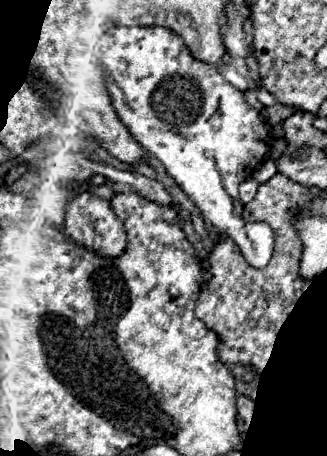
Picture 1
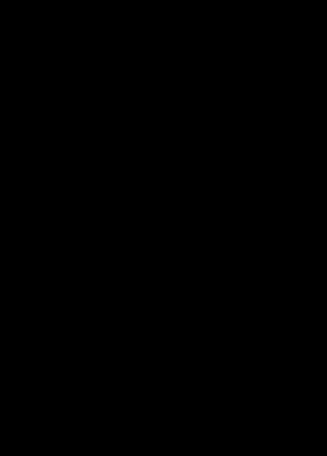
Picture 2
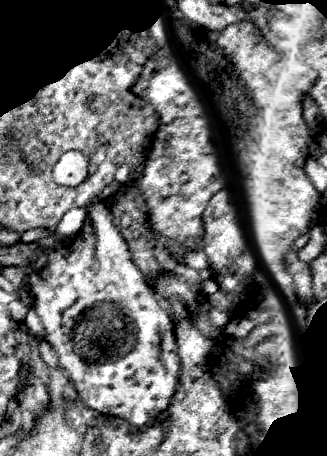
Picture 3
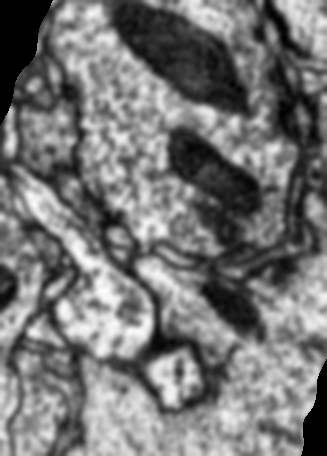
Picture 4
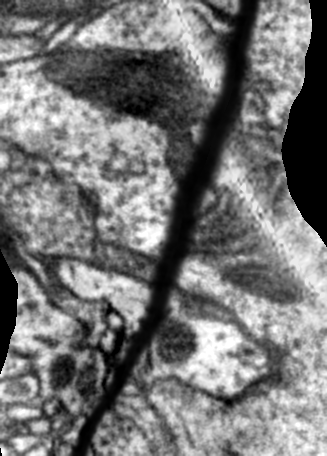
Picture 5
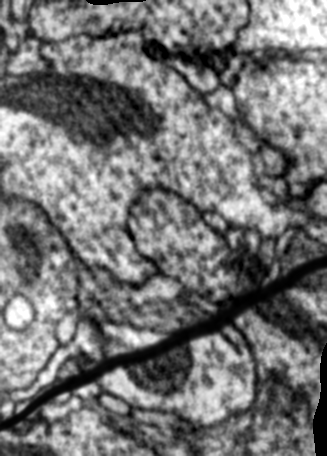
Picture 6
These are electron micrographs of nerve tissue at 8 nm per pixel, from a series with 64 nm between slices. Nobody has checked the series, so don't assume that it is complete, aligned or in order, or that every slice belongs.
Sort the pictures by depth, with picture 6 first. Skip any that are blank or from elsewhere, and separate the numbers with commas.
6, 3, 1, 5, 4

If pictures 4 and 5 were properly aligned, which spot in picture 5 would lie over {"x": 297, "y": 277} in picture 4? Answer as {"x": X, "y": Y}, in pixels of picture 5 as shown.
{"x": 277, "y": 209}

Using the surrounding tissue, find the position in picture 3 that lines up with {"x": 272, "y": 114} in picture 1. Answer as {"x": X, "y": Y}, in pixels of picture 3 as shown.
{"x": 16, "y": 291}

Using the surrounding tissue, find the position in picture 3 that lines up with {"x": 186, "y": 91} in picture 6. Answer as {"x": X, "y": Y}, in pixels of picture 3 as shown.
{"x": 294, "y": 146}

